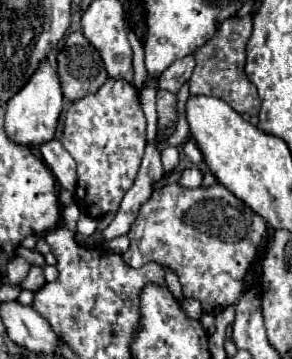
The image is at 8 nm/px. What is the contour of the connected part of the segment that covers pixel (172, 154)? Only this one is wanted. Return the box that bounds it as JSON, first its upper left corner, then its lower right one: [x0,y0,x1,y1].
[161,148,179,172]

